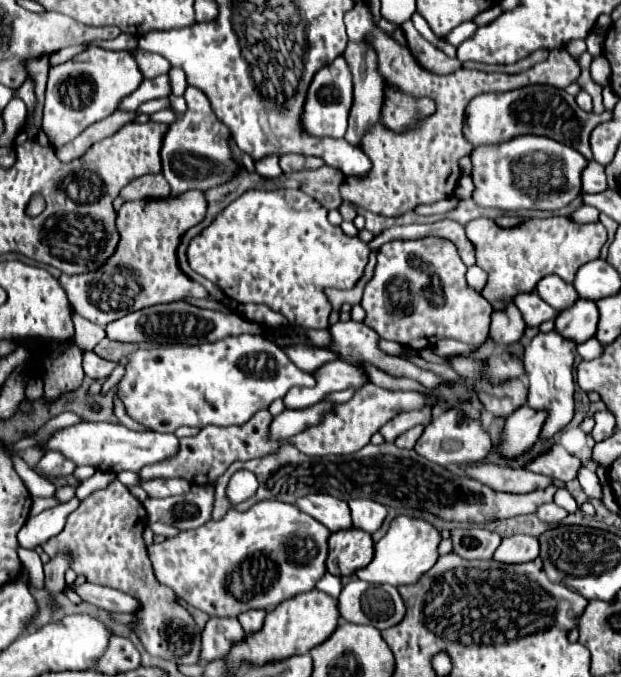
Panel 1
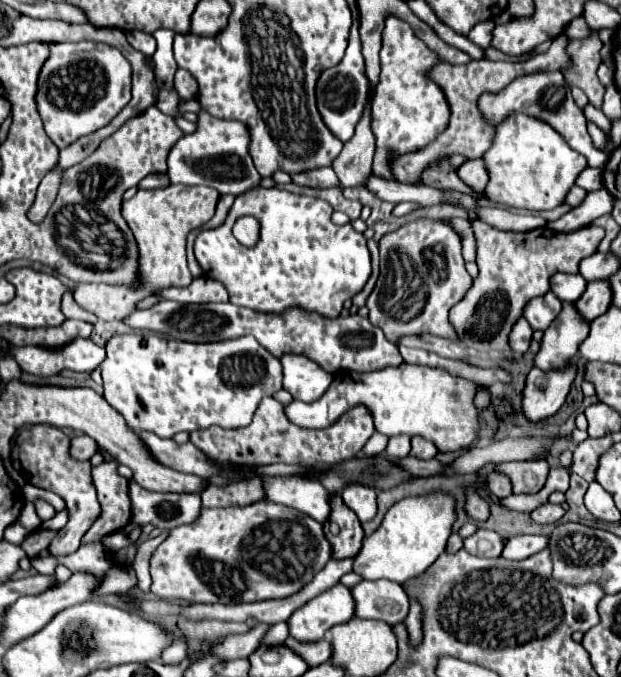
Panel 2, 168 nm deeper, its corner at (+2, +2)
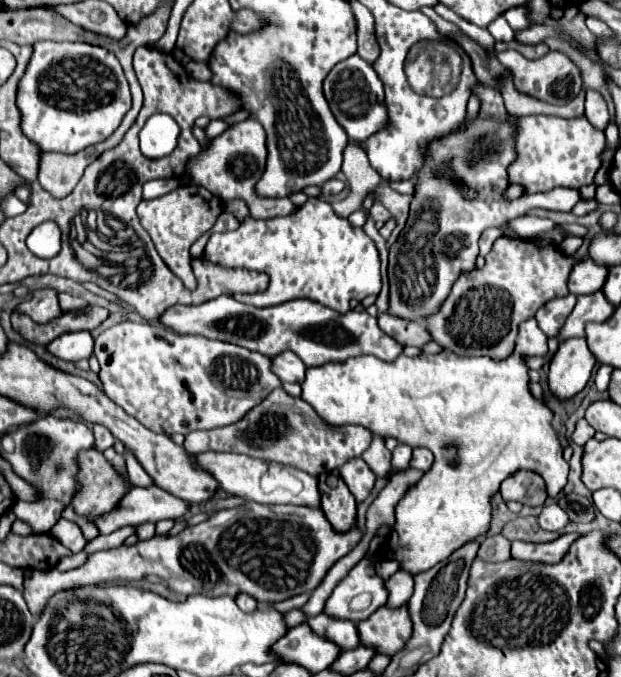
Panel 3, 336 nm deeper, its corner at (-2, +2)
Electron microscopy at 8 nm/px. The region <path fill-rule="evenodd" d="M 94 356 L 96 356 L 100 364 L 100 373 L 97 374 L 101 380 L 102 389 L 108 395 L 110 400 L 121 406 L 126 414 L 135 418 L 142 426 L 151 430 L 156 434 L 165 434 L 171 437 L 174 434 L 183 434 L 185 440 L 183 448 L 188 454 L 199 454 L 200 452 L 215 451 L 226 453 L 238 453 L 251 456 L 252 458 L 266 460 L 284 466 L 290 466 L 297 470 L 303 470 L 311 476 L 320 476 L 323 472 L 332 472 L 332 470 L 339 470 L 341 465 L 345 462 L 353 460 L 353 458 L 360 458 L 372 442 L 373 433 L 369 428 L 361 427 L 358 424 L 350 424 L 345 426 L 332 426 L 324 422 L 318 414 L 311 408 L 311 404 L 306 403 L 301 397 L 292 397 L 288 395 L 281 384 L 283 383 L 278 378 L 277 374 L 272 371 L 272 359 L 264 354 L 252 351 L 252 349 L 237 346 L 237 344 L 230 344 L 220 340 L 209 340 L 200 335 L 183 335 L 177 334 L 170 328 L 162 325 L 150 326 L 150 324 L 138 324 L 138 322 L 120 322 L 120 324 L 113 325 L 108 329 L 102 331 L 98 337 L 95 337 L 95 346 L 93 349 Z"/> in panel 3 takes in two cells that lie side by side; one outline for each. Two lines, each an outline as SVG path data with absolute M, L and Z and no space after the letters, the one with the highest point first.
M120 322L120 324L109 327L102 331L98 337L95 337L93 352L93 355L96 356L100 364L100 373L97 375L99 380L101 380L104 393L108 395L110 400L118 406L121 406L126 414L135 418L137 422L140 422L142 426L145 426L148 430L151 430L151 432L165 434L169 437L174 434L183 434L184 437L186 437L186 435L196 430L213 430L214 428L228 426L234 424L236 421L243 420L244 416L246 416L250 410L259 406L275 388L281 387L283 383L277 374L272 371L272 359L268 356L264 356L264 354L260 352L237 346L237 344L230 344L229 342L209 340L200 335L177 334L173 330L170 330L170 328L166 328L162 325L150 326L150 324L138 324L138 322Z
M275 388L259 406L250 410L243 420L213 430L196 430L186 435L183 448L188 454L215 451L238 453L266 460L297 470L311 476L339 470L345 462L360 458L372 442L373 433L358 424L332 426L324 422L301 397L288 395L283 388Z

